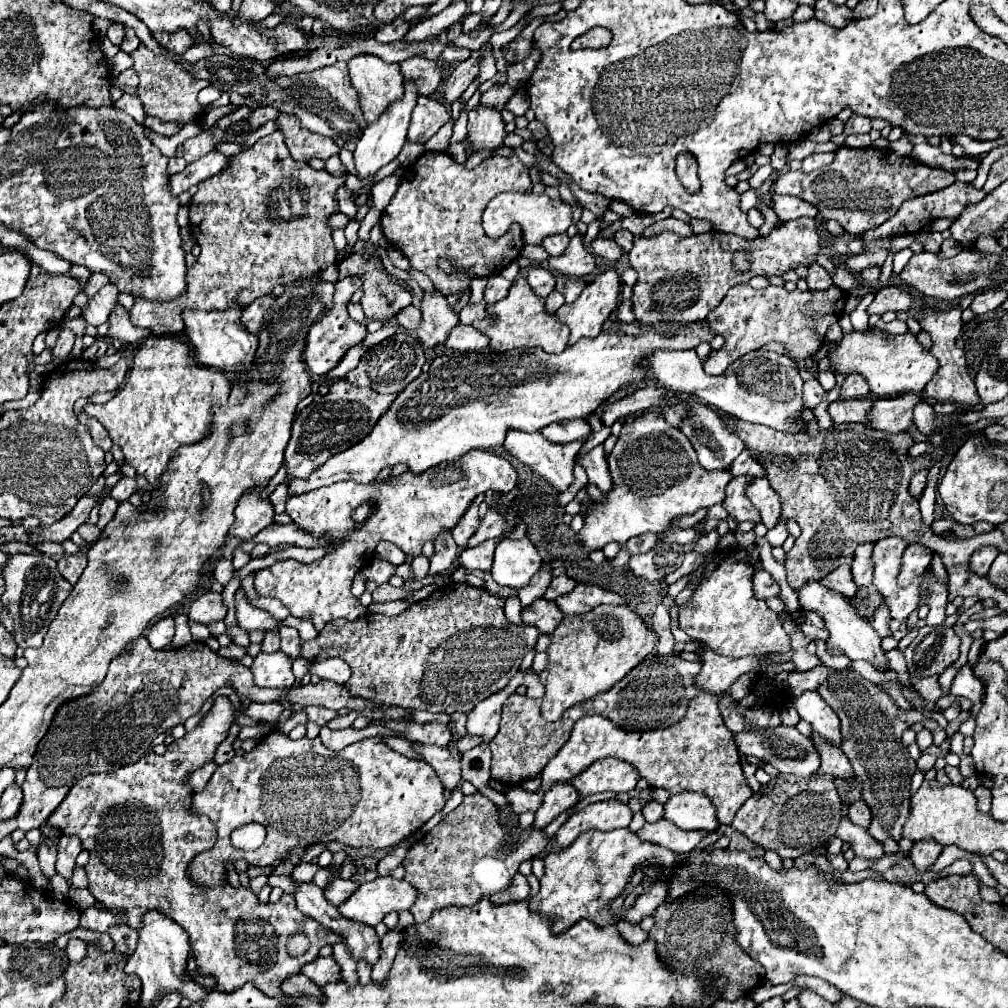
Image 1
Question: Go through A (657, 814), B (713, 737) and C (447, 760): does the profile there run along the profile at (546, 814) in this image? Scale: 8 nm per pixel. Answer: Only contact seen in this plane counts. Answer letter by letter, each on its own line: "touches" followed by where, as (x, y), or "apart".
A: apart
B: touches (555, 783)
C: apart

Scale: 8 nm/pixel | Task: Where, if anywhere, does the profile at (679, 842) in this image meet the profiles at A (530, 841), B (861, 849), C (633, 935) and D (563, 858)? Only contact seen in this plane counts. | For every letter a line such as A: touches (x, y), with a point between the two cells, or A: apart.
A: apart
B: apart
C: apart
D: touches (660, 845)

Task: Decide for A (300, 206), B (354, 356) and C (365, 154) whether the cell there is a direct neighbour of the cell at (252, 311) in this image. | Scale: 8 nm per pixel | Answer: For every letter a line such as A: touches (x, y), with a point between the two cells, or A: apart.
A: touches (256, 299)
B: apart
C: apart

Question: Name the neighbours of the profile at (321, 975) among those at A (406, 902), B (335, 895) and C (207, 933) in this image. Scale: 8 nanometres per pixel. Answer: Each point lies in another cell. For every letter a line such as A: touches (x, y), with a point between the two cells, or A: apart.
A: apart
B: apart
C: touches (307, 963)

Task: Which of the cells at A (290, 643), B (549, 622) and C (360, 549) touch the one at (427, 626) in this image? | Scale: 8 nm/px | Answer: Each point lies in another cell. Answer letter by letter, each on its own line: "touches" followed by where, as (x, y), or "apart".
A: touches (299, 648)
B: touches (534, 626)
C: touches (345, 619)

